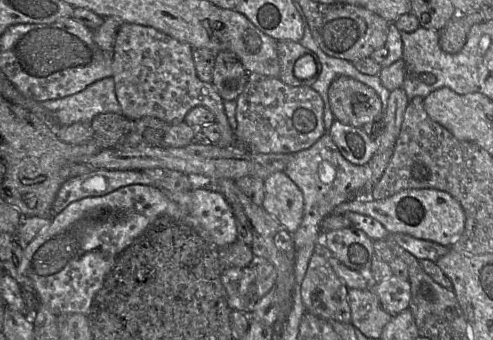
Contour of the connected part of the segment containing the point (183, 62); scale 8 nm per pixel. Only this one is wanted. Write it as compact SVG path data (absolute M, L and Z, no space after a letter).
M122 22L112 51L112 78L122 114L129 119L150 116L168 123L178 123L196 106L204 106L215 115L220 128L220 140L216 143L229 147L236 143L224 110L224 100L210 82L201 81L196 74L192 48L158 29L134 23Z

